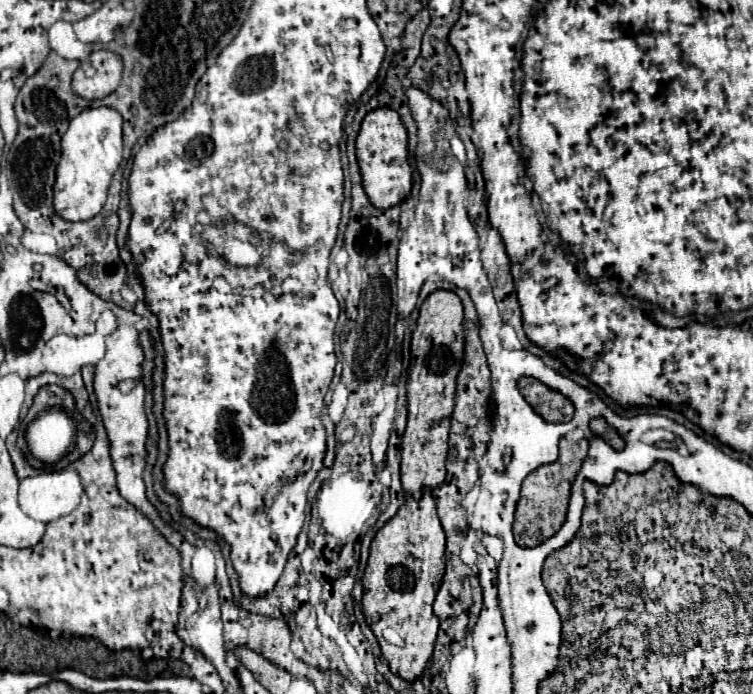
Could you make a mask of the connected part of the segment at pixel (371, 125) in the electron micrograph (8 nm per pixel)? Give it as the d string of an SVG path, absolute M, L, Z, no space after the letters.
M379 107L365 115L357 137L357 161L371 205L377 205L377 209L389 209L409 197L413 171L407 161L407 129L391 107Z

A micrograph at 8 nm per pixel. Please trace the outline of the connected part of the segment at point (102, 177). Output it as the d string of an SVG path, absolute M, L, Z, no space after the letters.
M109 107L85 109L69 123L61 139L61 161L53 185L53 207L61 219L73 223L87 221L105 205L111 177L123 159L121 125L123 117Z

